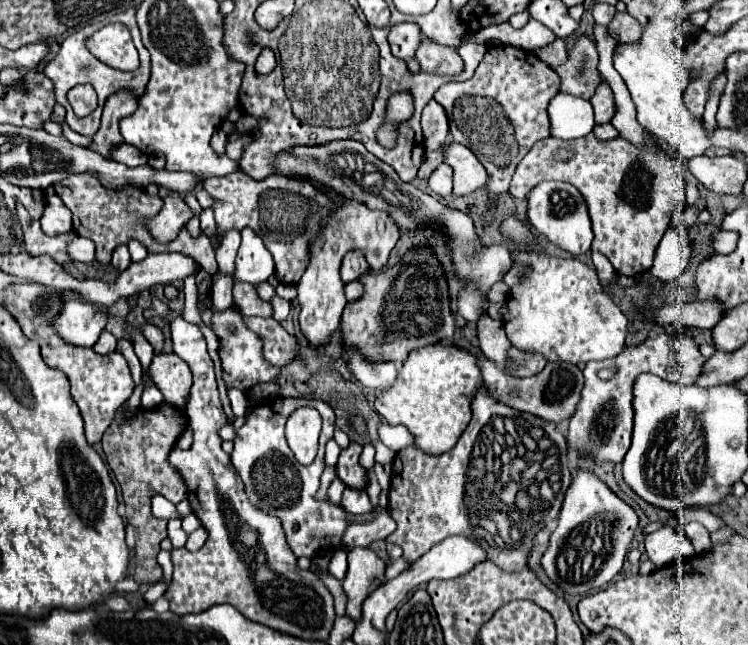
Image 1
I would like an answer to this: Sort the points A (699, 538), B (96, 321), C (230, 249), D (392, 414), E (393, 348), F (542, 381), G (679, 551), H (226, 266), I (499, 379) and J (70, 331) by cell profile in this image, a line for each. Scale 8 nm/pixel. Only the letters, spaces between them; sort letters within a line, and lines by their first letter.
A
B J
C H
D
E
F I
G

